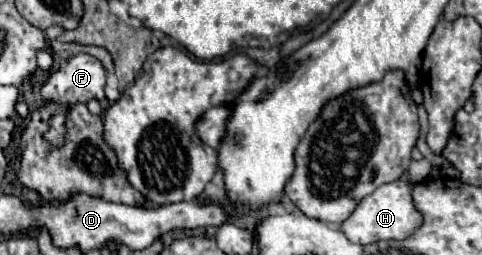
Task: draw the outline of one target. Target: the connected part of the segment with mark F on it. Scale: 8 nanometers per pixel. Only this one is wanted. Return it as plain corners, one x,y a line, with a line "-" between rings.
78,53
66,59
52,75
46,73
46,81
40,89
44,103
50,103
50,85
56,97
68,105
88,103
90,99
98,99
100,103
106,101
106,69
88,53

